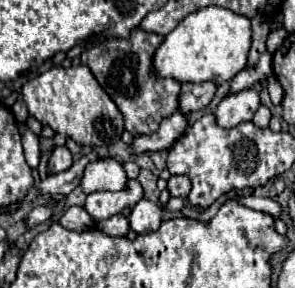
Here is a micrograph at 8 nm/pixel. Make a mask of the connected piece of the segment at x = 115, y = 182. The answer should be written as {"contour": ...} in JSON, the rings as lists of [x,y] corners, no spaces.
{"contour":[[[102,157],[102,159],[86,165],[80,187],[84,193],[120,191],[126,187],[126,181],[128,181],[128,177],[126,177],[122,165],[112,157]]]}

